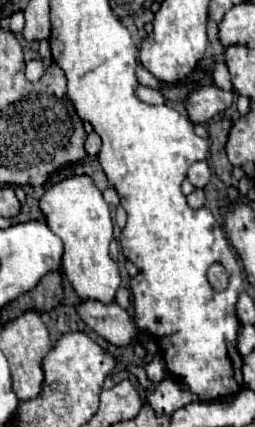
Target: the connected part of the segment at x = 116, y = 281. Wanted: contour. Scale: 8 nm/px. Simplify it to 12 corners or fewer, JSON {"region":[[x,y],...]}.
{"region":[[89,176],[45,190],[63,274],[81,302],[115,302],[113,220]]}

